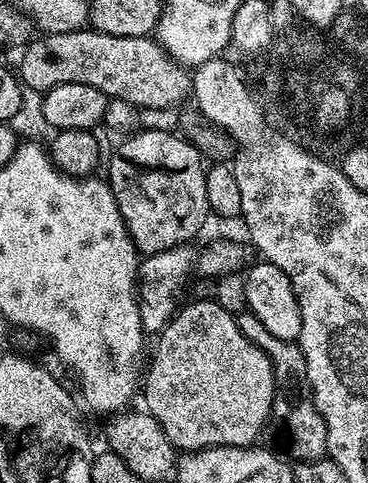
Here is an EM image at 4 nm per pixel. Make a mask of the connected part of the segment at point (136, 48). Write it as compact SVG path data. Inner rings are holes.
M85 27L69 33L49 33L27 42L23 50L24 62L18 68L23 84L32 89L47 91L62 83L86 83L86 87L98 87L104 96L111 99L126 99L126 103L136 106L141 111L147 109L168 109L179 101L188 101L192 92L192 73L180 62L174 60L160 46L160 42L147 37L123 37L106 35L91 27Z

